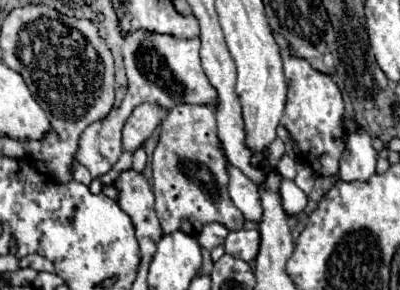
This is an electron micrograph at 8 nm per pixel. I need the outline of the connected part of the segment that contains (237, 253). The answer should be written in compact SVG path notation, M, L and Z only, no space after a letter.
M237 230L229 232L225 238L225 254L241 258L245 262L253 262L257 256L257 230Z

